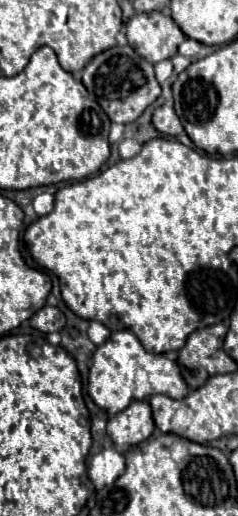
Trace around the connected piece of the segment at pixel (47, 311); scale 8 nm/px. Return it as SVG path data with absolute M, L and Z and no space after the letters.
M43 306L41 310L37 310L37 314L33 314L33 318L29 318L31 326L39 332L59 332L65 326L65 316L59 308L55 306Z

